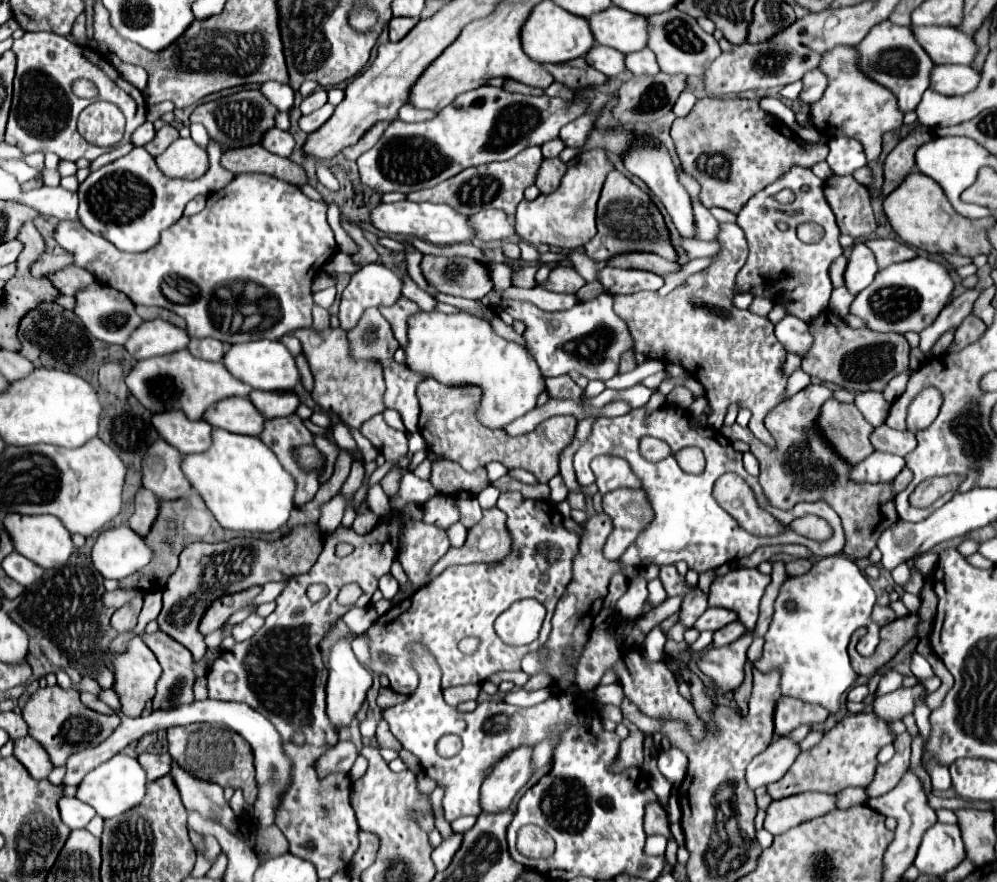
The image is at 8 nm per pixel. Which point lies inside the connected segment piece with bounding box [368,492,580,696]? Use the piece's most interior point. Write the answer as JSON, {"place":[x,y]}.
{"place":[463,601]}

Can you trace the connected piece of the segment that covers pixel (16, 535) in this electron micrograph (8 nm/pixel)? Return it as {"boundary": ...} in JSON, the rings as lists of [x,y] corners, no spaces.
{"boundary":[[[8,514],[4,518],[6,530],[10,530],[10,536],[14,538],[14,548],[40,568],[54,568],[60,564],[66,564],[70,556],[76,552],[76,546],[72,542],[72,534],[66,530],[66,526],[56,516],[24,516],[24,514]]]}

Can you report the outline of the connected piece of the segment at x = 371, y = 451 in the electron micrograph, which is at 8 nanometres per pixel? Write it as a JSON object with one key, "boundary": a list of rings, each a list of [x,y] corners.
{"boundary":[[[350,428],[350,434],[352,434],[352,438],[356,440],[356,444],[358,444],[358,448],[362,450],[362,454],[364,454],[364,462],[370,462],[370,460],[374,460],[376,458],[376,454],[378,454],[378,450],[356,430],[356,428]]]}

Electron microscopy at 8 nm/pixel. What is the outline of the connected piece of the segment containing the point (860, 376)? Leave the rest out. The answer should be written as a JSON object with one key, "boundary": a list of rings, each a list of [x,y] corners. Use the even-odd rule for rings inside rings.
{"boundary":[[[826,310],[810,324],[814,338],[810,350],[802,356],[802,370],[822,382],[832,382],[850,392],[882,392],[890,378],[908,368],[910,346],[902,334],[874,332],[870,328],[850,328],[840,316]]]}

